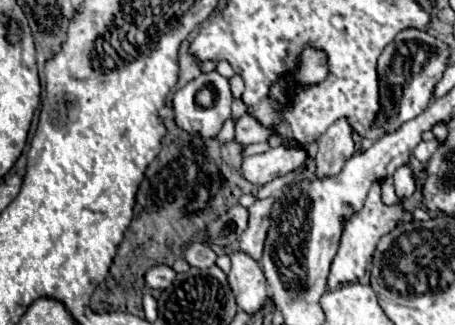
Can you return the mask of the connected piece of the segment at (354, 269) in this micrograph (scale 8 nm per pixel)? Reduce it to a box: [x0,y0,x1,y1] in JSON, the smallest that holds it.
[328,180,404,290]

